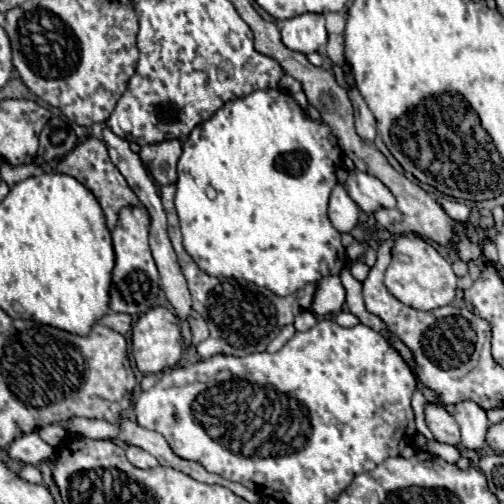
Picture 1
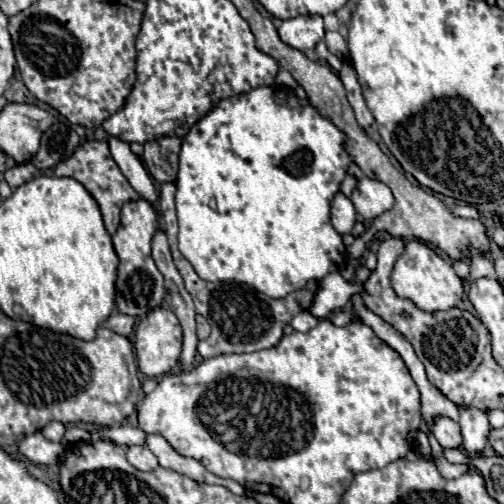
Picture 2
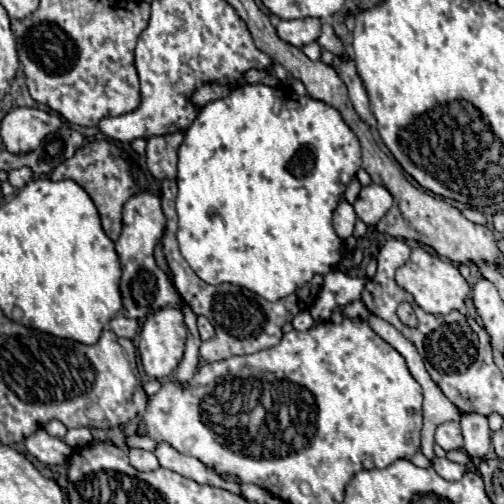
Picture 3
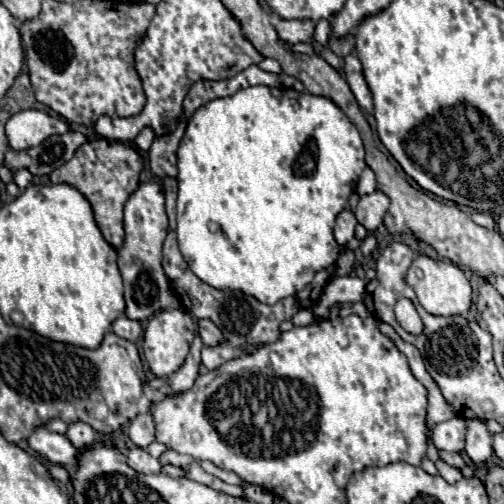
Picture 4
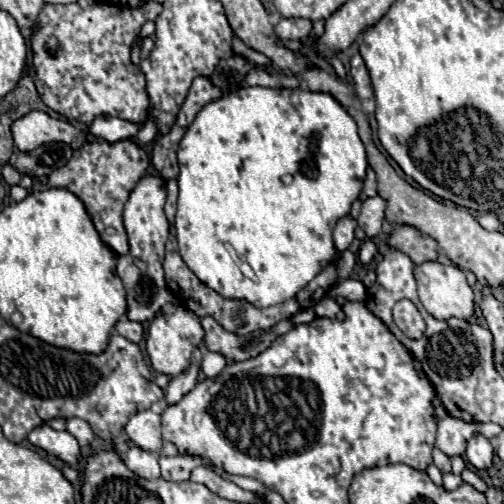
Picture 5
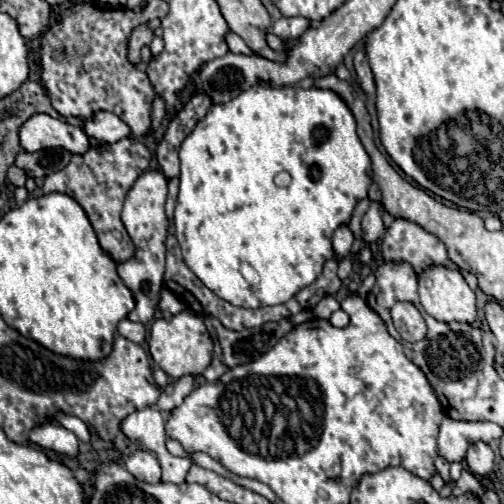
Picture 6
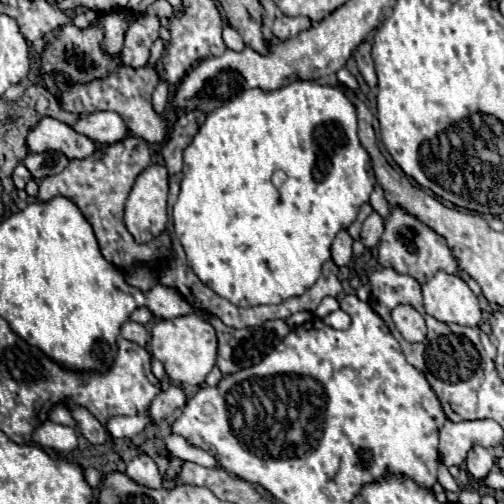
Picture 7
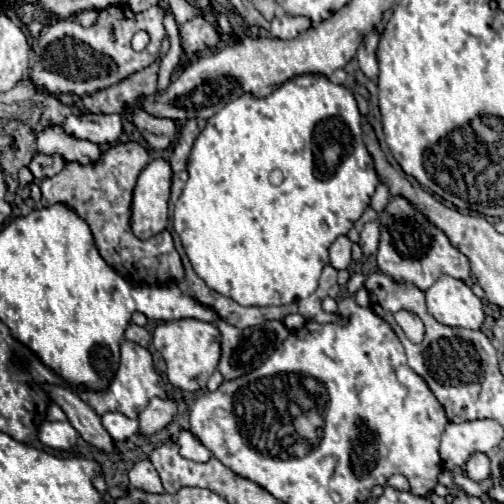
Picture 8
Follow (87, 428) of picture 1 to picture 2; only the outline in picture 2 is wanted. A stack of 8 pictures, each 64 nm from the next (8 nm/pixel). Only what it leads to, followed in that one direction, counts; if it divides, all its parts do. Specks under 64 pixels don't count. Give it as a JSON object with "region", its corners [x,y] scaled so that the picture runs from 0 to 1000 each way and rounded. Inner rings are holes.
{"region":[[[230,845],[230,849],[206,849],[206,857],[183,857],[183,873],[198,873],[198,869],[214,869],[230,881],[242,885],[286,885],[290,881],[290,857],[278,849],[262,849],[262,845]]]}

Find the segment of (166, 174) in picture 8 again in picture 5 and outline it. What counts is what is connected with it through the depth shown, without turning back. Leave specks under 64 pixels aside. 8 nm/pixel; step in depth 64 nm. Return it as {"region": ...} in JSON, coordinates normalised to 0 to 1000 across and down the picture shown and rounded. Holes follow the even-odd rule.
{"region":[[[282,349],[246,409],[246,448],[258,476],[258,500],[234,512],[234,548],[246,560],[254,583],[254,631],[270,639],[290,639],[321,615],[325,603],[345,603],[345,587],[329,575],[325,560],[325,484],[333,472],[333,433],[325,425],[329,365],[317,349]]]}

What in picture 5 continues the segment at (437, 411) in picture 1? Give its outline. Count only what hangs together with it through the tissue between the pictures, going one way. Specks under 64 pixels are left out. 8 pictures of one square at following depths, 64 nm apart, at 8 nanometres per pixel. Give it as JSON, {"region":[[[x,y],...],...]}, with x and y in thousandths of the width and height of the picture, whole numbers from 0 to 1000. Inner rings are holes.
{"region":[[[885,825],[869,837],[869,861],[865,861],[865,889],[873,889],[885,905],[921,905],[925,877],[940,861],[956,861],[960,869],[976,873],[996,857],[988,841],[976,837],[921,837],[905,833],[897,825]]]}

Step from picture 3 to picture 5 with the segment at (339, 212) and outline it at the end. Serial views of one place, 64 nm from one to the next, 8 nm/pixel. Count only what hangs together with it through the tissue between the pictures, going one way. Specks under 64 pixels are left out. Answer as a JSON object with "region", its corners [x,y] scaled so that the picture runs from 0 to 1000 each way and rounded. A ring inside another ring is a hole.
{"region":[[[694,429],[690,433],[679,433],[667,444],[667,452],[663,452],[663,488],[667,488],[671,500],[690,496],[690,488],[702,476],[702,452],[706,452],[706,440]]]}

